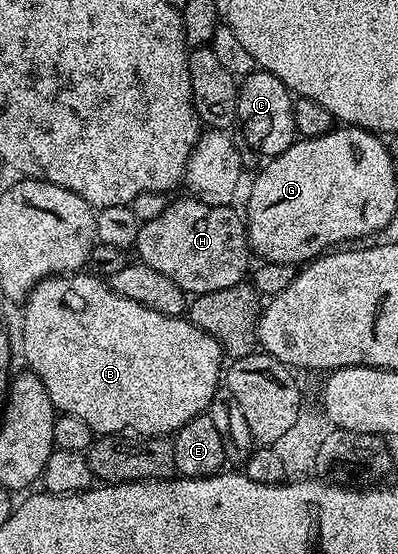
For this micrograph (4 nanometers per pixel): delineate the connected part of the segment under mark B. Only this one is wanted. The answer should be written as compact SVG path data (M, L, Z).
M70 273L68 275L50 275L48 279L39 281L33 286L24 300L25 316L21 319L21 351L25 354L28 370L34 371L43 381L43 389L47 389L47 397L51 397L54 408L62 415L79 417L97 435L120 435L132 433L135 435L172 436L181 426L187 425L197 415L208 412L209 402L213 394L223 383L223 352L221 347L203 329L199 329L188 318L175 315L155 313L155 309L147 309L119 293L110 289L104 278L92 273Z

